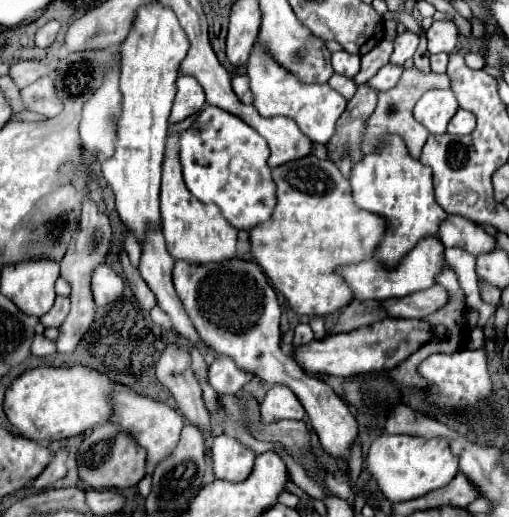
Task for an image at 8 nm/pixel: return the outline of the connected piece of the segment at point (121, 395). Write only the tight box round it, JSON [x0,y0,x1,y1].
[112,389,184,463]

